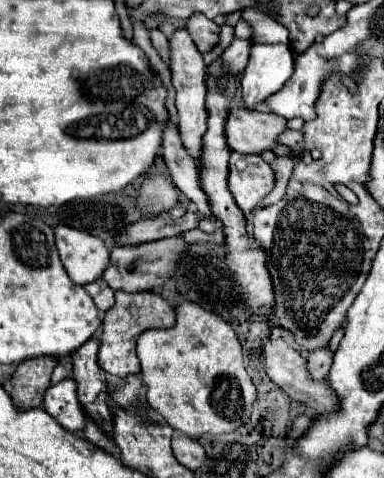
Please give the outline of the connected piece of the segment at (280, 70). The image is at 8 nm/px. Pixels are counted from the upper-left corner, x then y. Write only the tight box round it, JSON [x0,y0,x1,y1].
[242,44,294,108]

